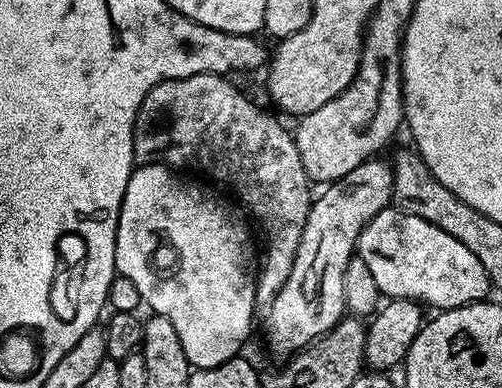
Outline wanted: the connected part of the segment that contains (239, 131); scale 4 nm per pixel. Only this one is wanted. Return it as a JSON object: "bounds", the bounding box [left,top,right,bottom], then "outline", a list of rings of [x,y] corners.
{"bounds":[133,72,311,306],"outline":[[[204,72],[203,74],[195,74],[191,78],[165,80],[159,86],[152,88],[147,94],[147,98],[143,98],[143,102],[139,106],[139,114],[135,118],[135,126],[133,127],[133,159],[138,165],[163,164],[166,168],[174,170],[194,168],[195,171],[202,172],[203,175],[210,176],[211,179],[218,180],[221,184],[226,184],[226,186],[249,207],[250,214],[261,223],[261,228],[265,231],[266,252],[265,261],[260,261],[259,264],[257,304],[268,306],[279,294],[283,282],[287,282],[287,274],[291,274],[291,266],[295,262],[295,252],[299,250],[299,238],[303,238],[303,226],[307,222],[307,214],[309,213],[309,205],[311,203],[309,187],[311,187],[311,181],[307,174],[307,170],[303,170],[303,158],[299,158],[299,150],[293,141],[293,132],[290,131],[290,129],[285,129],[275,117],[268,116],[259,105],[252,104],[252,102],[229,80],[232,79],[226,78],[225,76],[216,76],[210,72]]]}

